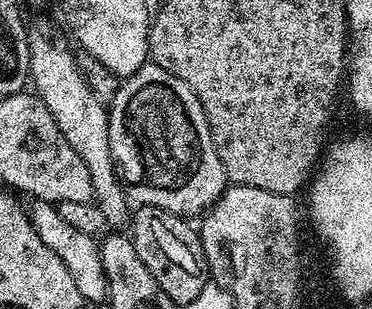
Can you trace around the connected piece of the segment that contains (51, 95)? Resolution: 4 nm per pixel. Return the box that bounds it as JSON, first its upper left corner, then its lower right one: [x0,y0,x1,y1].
[26,17,132,226]

